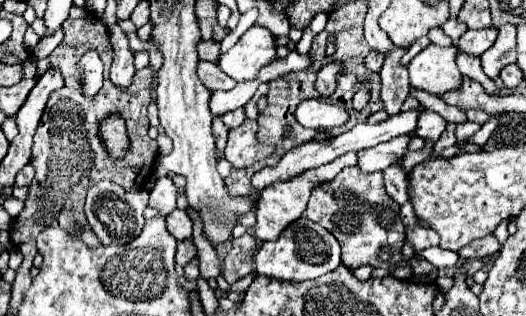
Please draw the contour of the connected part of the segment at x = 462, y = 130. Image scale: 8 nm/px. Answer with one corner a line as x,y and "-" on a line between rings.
463,123
463,125
457,125
457,147
463,147
467,143
467,137
471,137
477,129
481,129
479,123

